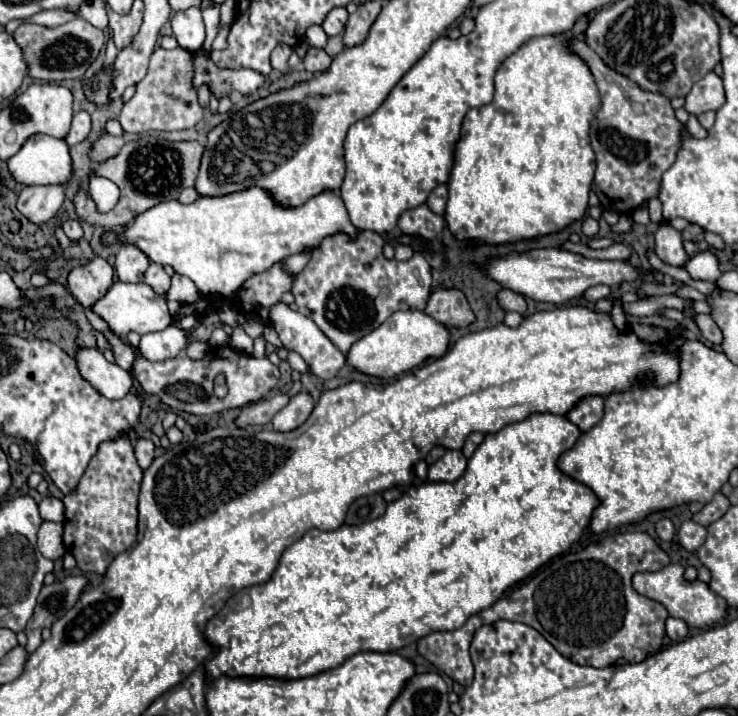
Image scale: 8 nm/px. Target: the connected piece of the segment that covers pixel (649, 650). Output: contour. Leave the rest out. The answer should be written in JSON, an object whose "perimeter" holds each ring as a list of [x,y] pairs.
{"perimeter":[[[646,532],[606,536],[580,552],[568,552],[550,560],[494,606],[468,618],[462,628],[424,636],[418,642],[418,652],[440,672],[468,688],[468,684],[472,684],[474,666],[468,652],[470,638],[466,640],[464,634],[474,634],[482,624],[502,618],[536,628],[562,656],[576,664],[604,668],[618,660],[640,662],[660,650],[668,610],[660,602],[638,594],[632,586],[632,576],[636,572],[662,570],[668,564],[670,556]]]}

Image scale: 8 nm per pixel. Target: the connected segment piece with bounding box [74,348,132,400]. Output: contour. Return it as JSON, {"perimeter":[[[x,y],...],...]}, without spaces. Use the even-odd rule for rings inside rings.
{"perimeter":[[[78,348],[74,356],[80,374],[106,398],[124,398],[132,390],[130,372],[104,358],[98,348]]]}

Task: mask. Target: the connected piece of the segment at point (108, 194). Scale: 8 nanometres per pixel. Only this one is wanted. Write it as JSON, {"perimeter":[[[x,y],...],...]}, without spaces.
{"perimeter":[[[92,176],[90,178],[90,196],[98,204],[100,212],[108,212],[108,210],[112,210],[116,206],[120,190],[118,190],[118,186],[114,182],[110,182],[106,178]]]}

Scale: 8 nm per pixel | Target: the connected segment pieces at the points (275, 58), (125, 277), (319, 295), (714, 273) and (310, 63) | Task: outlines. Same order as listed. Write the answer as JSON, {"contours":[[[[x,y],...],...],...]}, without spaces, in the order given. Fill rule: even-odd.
{"contours":[[[[278,46],[274,52],[272,52],[272,56],[270,56],[270,60],[272,60],[272,68],[276,70],[276,72],[286,72],[288,70],[288,56],[292,54],[292,48],[290,46]]],[[[132,244],[120,246],[120,252],[116,254],[116,264],[114,264],[120,282],[126,282],[126,284],[142,282],[148,266],[150,266],[150,260],[142,250],[138,250]]],[[[358,230],[356,238],[344,236],[344,232],[336,232],[336,236],[326,236],[320,242],[320,248],[312,252],[310,262],[306,268],[296,274],[294,284],[292,284],[292,294],[296,298],[298,310],[308,316],[310,320],[316,322],[316,326],[340,348],[340,352],[348,352],[350,346],[366,336],[368,332],[376,330],[382,322],[386,322],[394,312],[398,310],[424,310],[428,304],[430,296],[430,286],[432,286],[432,274],[430,266],[424,256],[412,256],[406,262],[400,260],[386,260],[382,254],[384,240],[376,232],[368,230]],[[382,288],[388,292],[382,294]]],[[[704,250],[704,252],[696,252],[694,256],[690,256],[688,262],[682,268],[690,274],[692,280],[716,282],[718,280],[720,260],[712,250]]],[[[310,48],[304,58],[304,68],[312,74],[326,72],[330,68],[330,64],[332,64],[332,58],[324,50],[318,50],[318,48]]]]}

